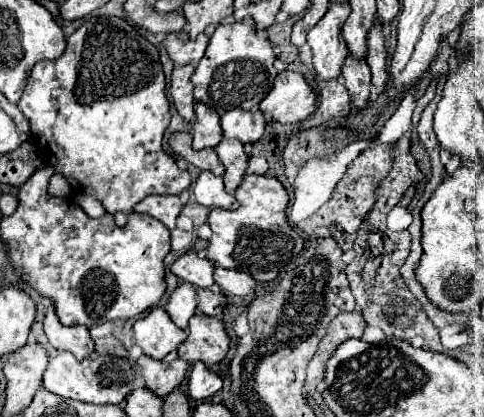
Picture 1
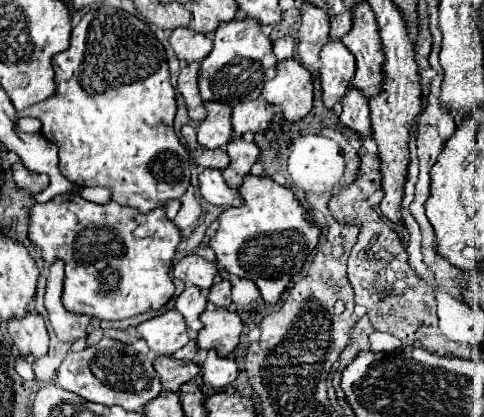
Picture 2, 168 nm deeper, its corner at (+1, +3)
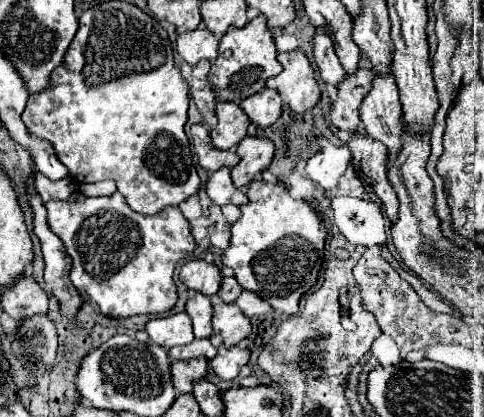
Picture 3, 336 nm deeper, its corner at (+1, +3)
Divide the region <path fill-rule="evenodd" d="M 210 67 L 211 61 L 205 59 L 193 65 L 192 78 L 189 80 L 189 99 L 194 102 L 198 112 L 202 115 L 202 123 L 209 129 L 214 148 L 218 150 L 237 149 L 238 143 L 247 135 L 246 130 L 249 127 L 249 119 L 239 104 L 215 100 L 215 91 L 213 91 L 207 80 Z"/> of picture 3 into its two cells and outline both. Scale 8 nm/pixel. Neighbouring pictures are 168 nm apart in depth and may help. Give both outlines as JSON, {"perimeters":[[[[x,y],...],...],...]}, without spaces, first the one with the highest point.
{"perimeters":[[[[200,60],[193,65],[192,78],[189,80],[189,99],[191,99],[198,112],[203,117],[203,125],[207,129],[212,130],[217,124],[217,117],[215,114],[215,91],[208,83],[207,75],[210,71],[211,61]]],[[[219,102],[215,105],[217,124],[209,130],[214,148],[218,150],[237,149],[238,143],[247,135],[248,116],[235,102]]]]}

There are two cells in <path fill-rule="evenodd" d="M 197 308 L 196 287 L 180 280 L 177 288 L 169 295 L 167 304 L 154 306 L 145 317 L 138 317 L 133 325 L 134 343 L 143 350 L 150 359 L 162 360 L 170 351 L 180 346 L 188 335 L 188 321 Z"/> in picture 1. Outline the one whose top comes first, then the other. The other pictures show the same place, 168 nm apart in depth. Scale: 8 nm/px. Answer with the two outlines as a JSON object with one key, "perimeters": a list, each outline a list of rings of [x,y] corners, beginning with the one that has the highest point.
{"perimeters":[[[[180,280],[177,288],[169,295],[164,309],[173,323],[183,330],[188,330],[188,321],[197,308],[196,287]]],[[[154,306],[145,317],[138,317],[133,325],[134,343],[150,359],[162,360],[180,346],[188,335],[177,327],[163,306]]]]}

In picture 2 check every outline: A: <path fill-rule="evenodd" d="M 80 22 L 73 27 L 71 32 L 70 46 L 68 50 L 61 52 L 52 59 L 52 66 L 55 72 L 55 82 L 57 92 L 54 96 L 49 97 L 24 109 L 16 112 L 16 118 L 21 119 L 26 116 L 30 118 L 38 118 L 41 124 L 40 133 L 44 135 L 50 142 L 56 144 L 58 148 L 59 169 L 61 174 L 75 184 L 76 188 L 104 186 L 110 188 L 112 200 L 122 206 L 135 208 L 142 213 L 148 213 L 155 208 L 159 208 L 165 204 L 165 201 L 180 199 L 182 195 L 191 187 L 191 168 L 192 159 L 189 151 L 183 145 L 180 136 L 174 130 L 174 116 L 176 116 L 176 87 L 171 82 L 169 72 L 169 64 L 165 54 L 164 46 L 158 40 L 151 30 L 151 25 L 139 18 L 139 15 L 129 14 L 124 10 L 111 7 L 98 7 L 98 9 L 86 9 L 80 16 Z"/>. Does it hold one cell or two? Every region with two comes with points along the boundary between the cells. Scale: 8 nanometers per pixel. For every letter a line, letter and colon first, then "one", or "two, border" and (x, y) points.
A: one

